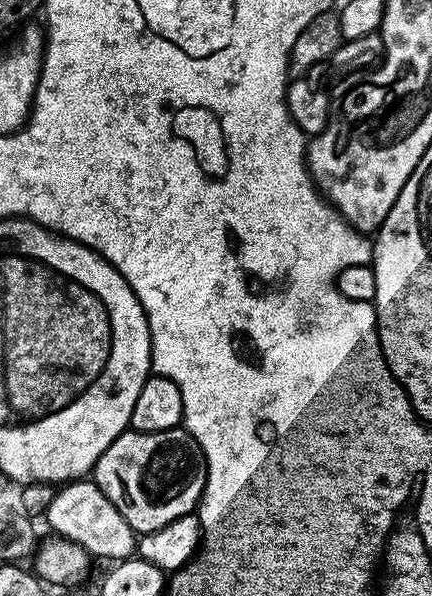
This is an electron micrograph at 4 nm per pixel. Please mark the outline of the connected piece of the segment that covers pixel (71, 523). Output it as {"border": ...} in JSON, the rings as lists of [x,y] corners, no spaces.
{"border":[[[88,478],[65,483],[53,498],[44,515],[55,535],[78,543],[91,557],[104,558],[107,562],[119,562],[131,557],[137,549],[137,535],[116,506],[104,492]]]}

